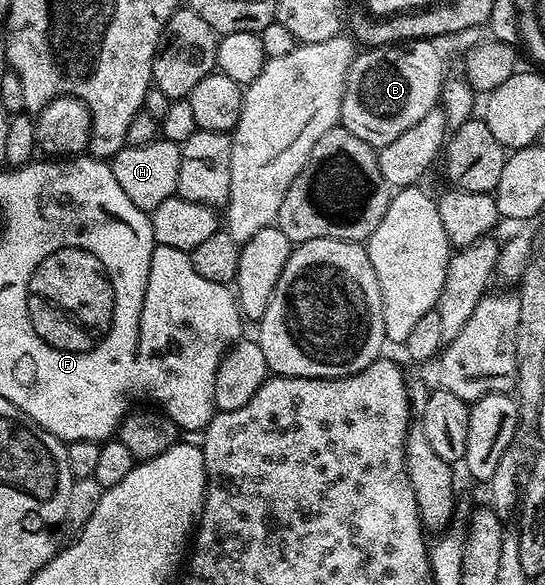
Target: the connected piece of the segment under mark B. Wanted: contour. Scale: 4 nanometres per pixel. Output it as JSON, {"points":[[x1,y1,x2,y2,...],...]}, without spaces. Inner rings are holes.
{"points":[[430,39,363,49,356,54,347,74,341,126,376,149,397,141,405,129,417,125,425,113,436,110,443,97,443,55]]}

